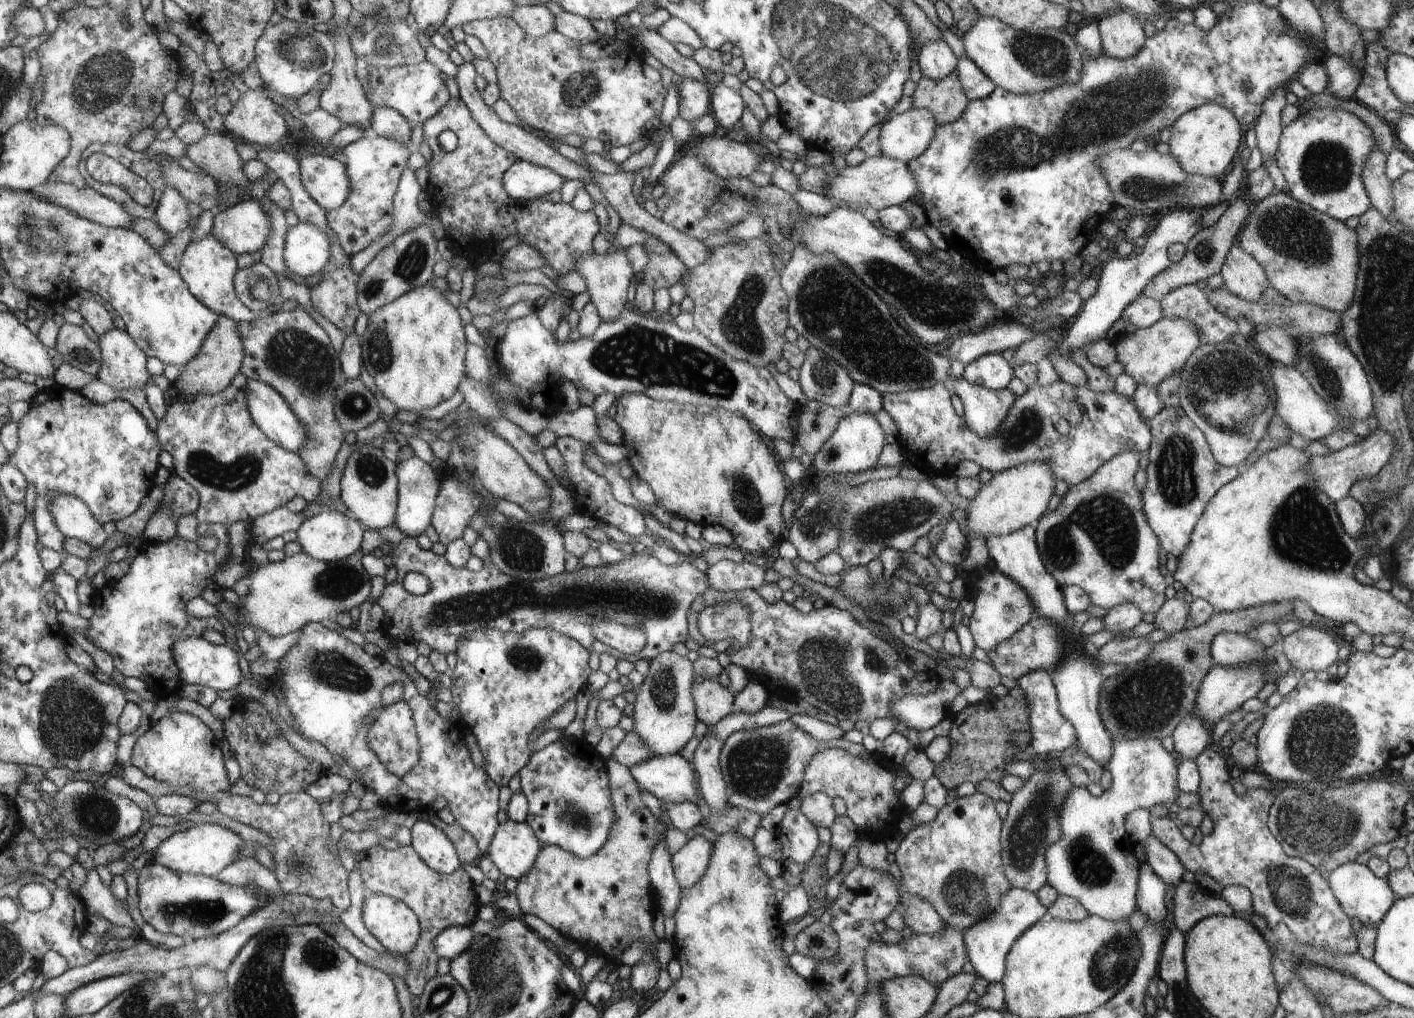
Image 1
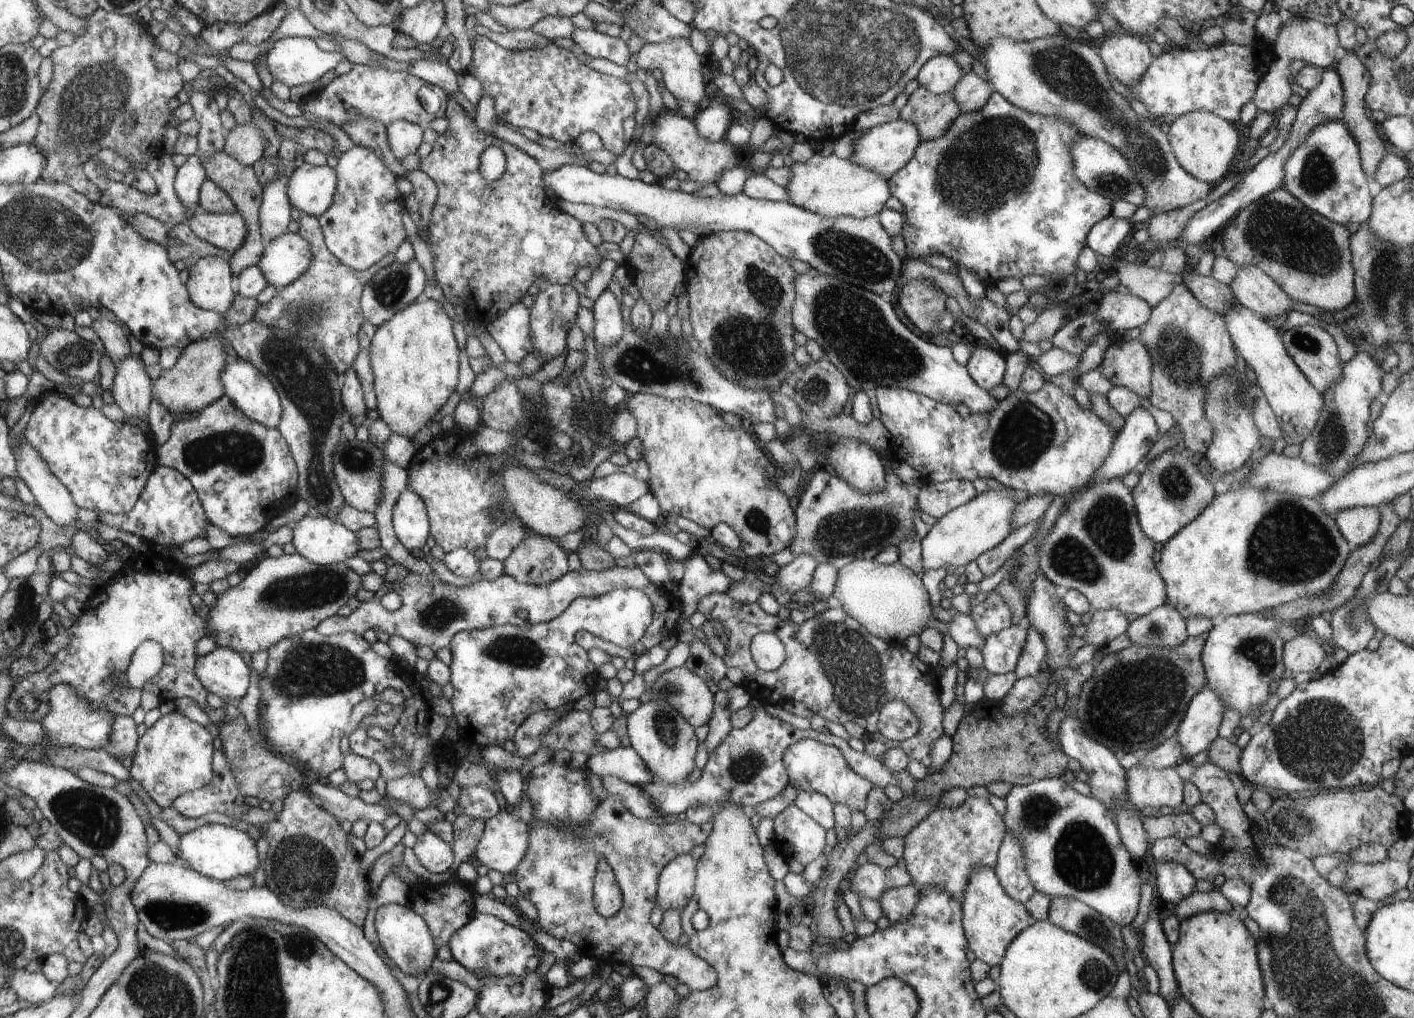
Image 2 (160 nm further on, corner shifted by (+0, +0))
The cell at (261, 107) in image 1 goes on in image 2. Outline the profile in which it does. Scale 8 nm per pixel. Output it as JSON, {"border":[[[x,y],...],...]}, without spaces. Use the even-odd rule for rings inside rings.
{"border":[[[252,122],[244,125],[236,124],[227,133],[226,138],[227,141],[223,150],[246,166],[252,167],[254,162],[260,160],[264,155],[266,148],[264,140],[266,138],[262,136],[262,132],[256,126],[252,126]]]}

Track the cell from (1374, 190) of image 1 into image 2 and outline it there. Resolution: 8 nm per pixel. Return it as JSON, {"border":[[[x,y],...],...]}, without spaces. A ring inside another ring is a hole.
{"border":[[[1355,49],[1342,50],[1340,54],[1338,54],[1334,68],[1336,72],[1338,72],[1342,87],[1344,88],[1344,94],[1342,96],[1344,116],[1341,121],[1348,126],[1348,130],[1352,132],[1352,136],[1354,136],[1358,144],[1364,174],[1366,174],[1370,180],[1376,180],[1376,170],[1378,170],[1382,160],[1384,160],[1387,151],[1384,136],[1381,132],[1376,130],[1376,121],[1370,116],[1370,112],[1365,106],[1365,97],[1370,87],[1370,72],[1368,72],[1368,68],[1364,66],[1362,58],[1356,56]]]}

